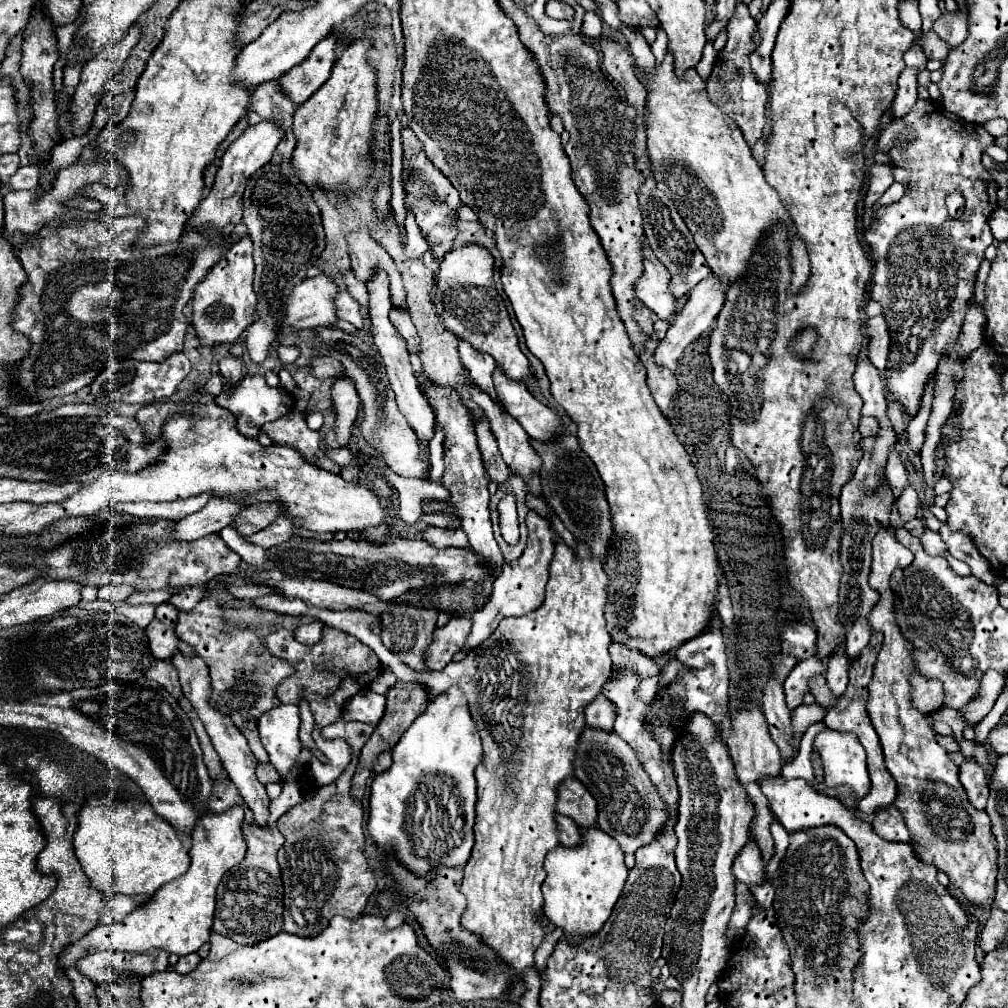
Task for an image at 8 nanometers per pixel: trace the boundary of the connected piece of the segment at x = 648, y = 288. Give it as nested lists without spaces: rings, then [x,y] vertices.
[[[644,249],[644,275],[636,283],[638,299],[654,311],[662,321],[672,321],[680,307],[684,305],[684,299],[676,297],[670,291],[670,273],[668,269],[656,259],[652,249]]]

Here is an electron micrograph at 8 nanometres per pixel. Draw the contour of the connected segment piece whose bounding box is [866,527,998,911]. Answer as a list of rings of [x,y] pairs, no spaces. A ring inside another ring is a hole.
[[[878,529],[872,539],[872,571],[868,583],[880,599],[870,609],[868,623],[874,633],[884,635],[884,643],[874,665],[874,679],[866,707],[884,749],[886,769],[898,783],[898,797],[894,805],[906,819],[918,857],[944,871],[964,899],[974,909],[984,911],[988,903],[994,903],[998,883],[998,851],[994,845],[990,817],[986,811],[972,807],[958,777],[960,769],[950,759],[948,751],[936,741],[938,733],[930,725],[930,715],[912,705],[910,675],[916,671],[916,647],[900,633],[894,617],[894,595],[890,589],[892,573],[910,565],[912,559],[912,551],[898,543],[892,529]]]

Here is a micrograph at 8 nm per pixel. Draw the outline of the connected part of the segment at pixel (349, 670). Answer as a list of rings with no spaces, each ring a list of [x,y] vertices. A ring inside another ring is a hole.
[[[324,627],[322,629],[322,641],[316,643],[314,647],[302,645],[294,639],[294,631],[292,629],[278,629],[272,631],[264,641],[266,641],[266,649],[282,659],[288,659],[294,667],[296,673],[288,679],[284,679],[278,689],[276,695],[282,703],[298,703],[300,695],[304,699],[308,699],[312,713],[314,713],[314,721],[316,727],[326,727],[330,723],[336,723],[336,717],[340,717],[340,707],[344,703],[344,699],[348,699],[350,695],[354,695],[354,691],[344,691],[344,683],[342,681],[354,681],[360,687],[368,687],[370,681],[374,681],[374,677],[380,673],[380,661],[376,657],[376,653],[364,645],[360,639],[356,639],[350,633],[344,633],[336,627]]]

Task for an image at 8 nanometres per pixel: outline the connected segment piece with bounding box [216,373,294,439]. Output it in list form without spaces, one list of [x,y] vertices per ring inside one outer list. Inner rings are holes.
[[[244,375],[234,387],[224,389],[218,397],[216,403],[224,409],[228,409],[236,417],[236,427],[244,437],[256,439],[260,433],[260,427],[264,423],[276,421],[282,415],[290,413],[294,409],[294,397],[282,387],[270,387],[262,375]]]

